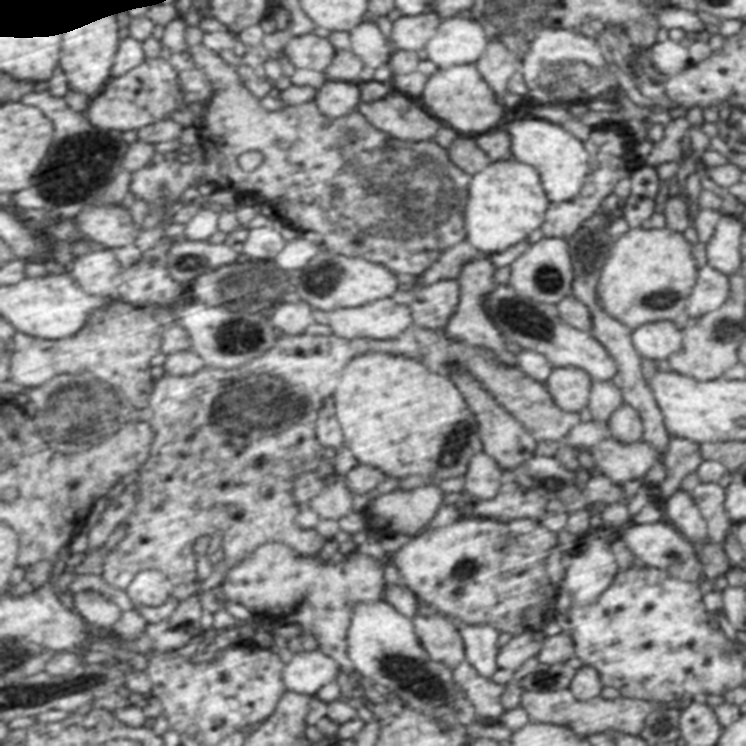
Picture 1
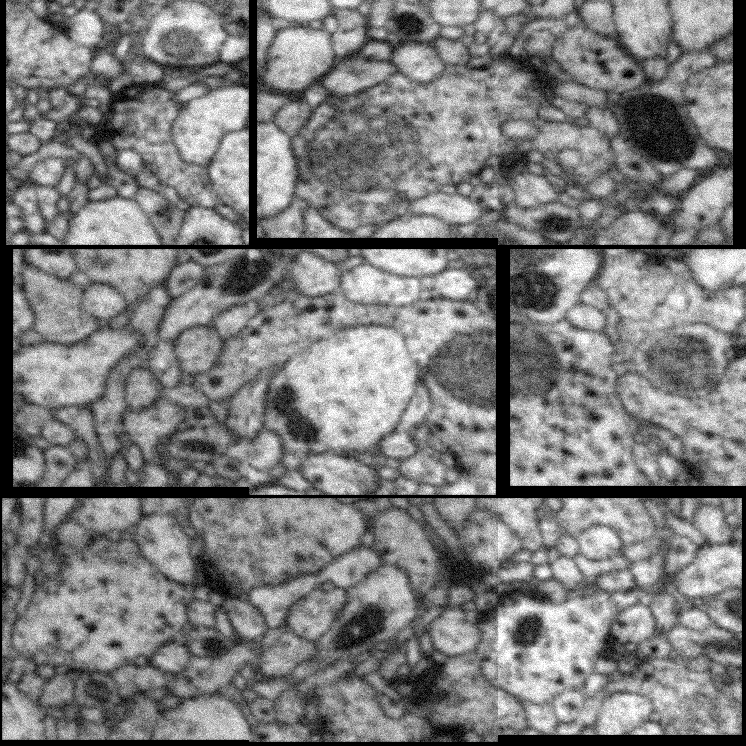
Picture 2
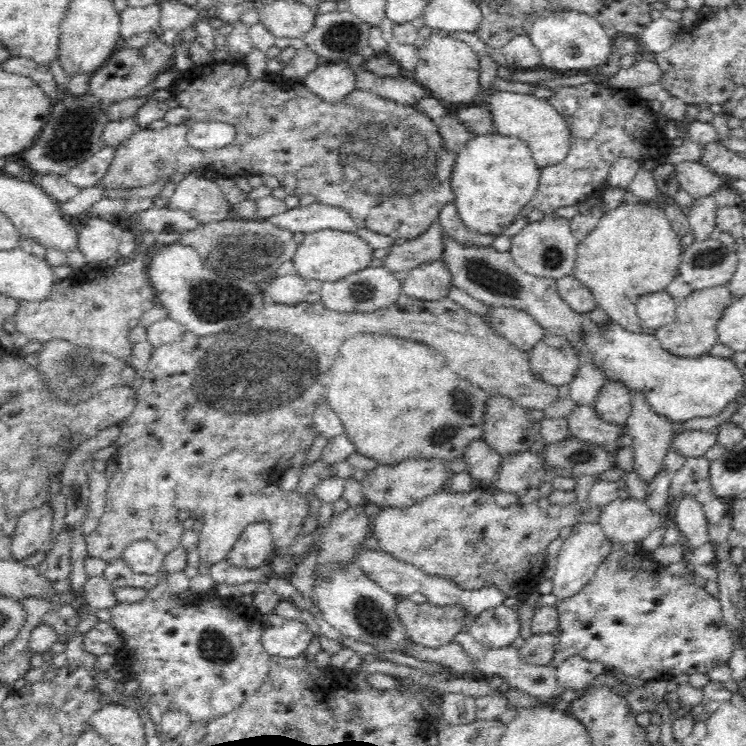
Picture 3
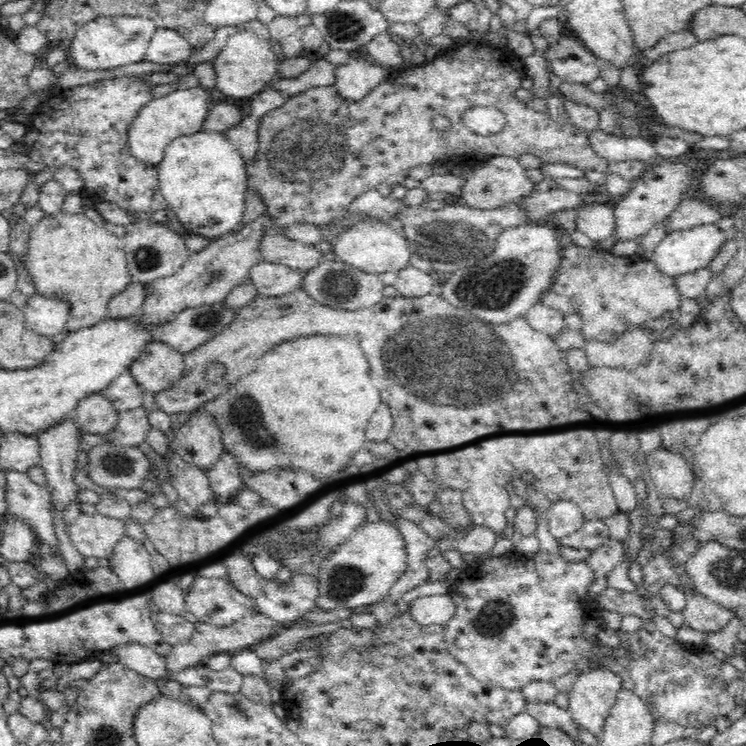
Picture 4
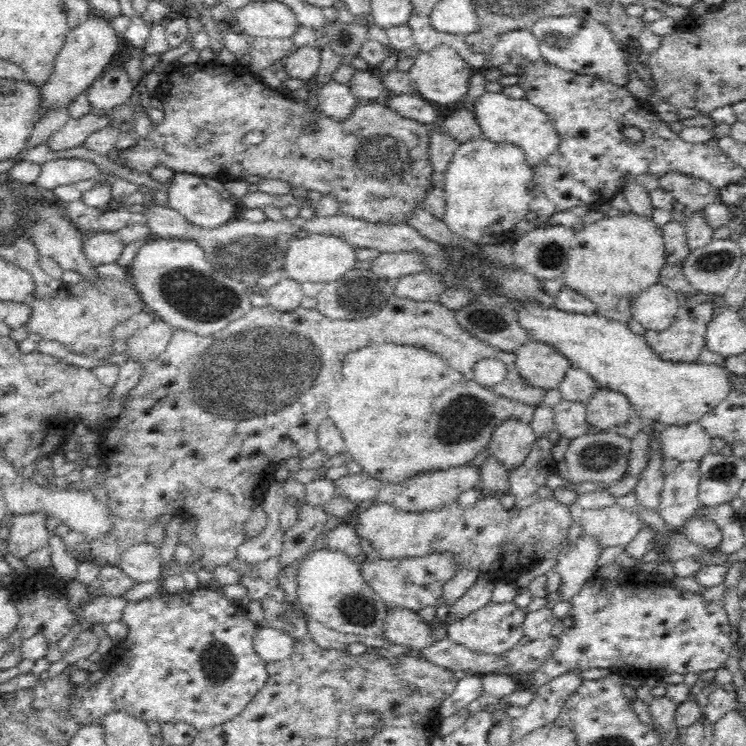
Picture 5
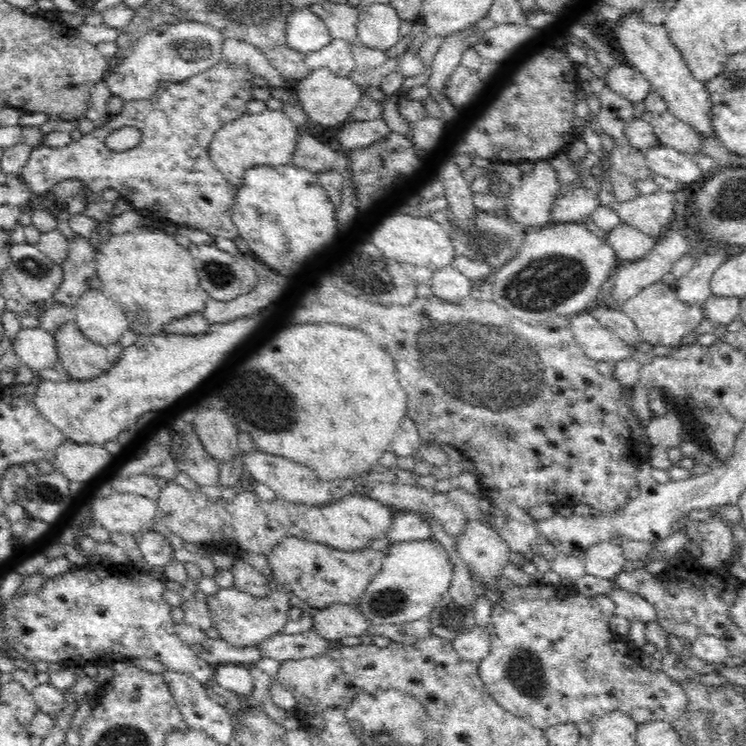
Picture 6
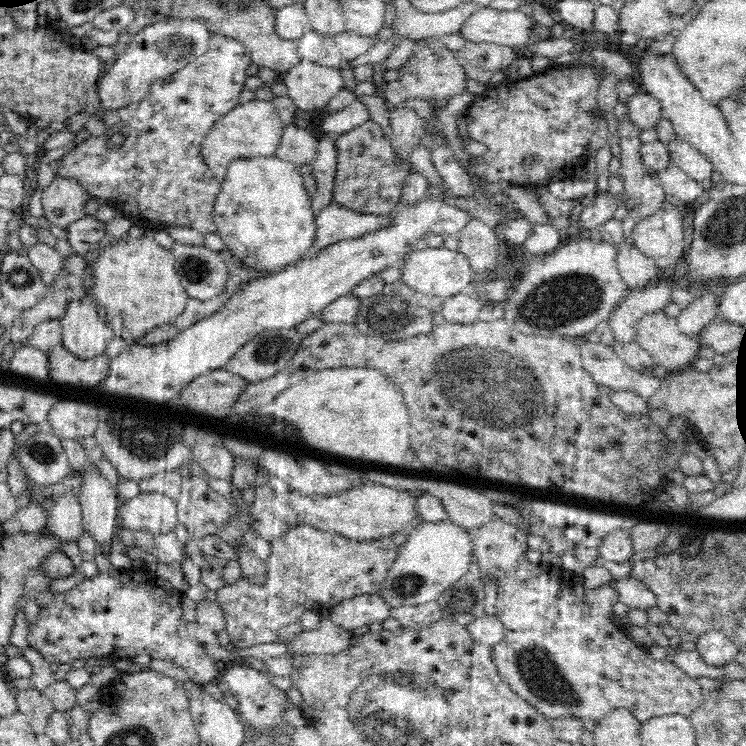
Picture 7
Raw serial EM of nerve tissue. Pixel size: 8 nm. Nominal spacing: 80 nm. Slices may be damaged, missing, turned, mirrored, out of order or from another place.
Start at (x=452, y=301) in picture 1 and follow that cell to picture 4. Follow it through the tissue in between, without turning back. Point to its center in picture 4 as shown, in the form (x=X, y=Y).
(x=276, y=280)

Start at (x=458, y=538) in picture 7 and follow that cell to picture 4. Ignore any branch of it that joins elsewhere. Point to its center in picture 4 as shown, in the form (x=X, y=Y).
(x=364, y=571)

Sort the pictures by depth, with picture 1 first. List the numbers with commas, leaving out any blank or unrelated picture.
1, 2, 3, 4, 5, 6, 7

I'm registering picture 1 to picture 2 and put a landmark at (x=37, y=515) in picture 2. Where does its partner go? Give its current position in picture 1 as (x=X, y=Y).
(x=717, y=547)

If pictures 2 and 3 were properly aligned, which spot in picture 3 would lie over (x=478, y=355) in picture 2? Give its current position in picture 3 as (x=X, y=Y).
(x=265, y=357)

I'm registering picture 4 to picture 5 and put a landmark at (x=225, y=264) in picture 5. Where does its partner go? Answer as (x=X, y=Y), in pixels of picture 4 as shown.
(x=473, y=251)

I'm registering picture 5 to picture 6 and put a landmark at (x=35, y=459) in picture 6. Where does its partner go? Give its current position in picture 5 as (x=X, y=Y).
(x=726, y=443)

